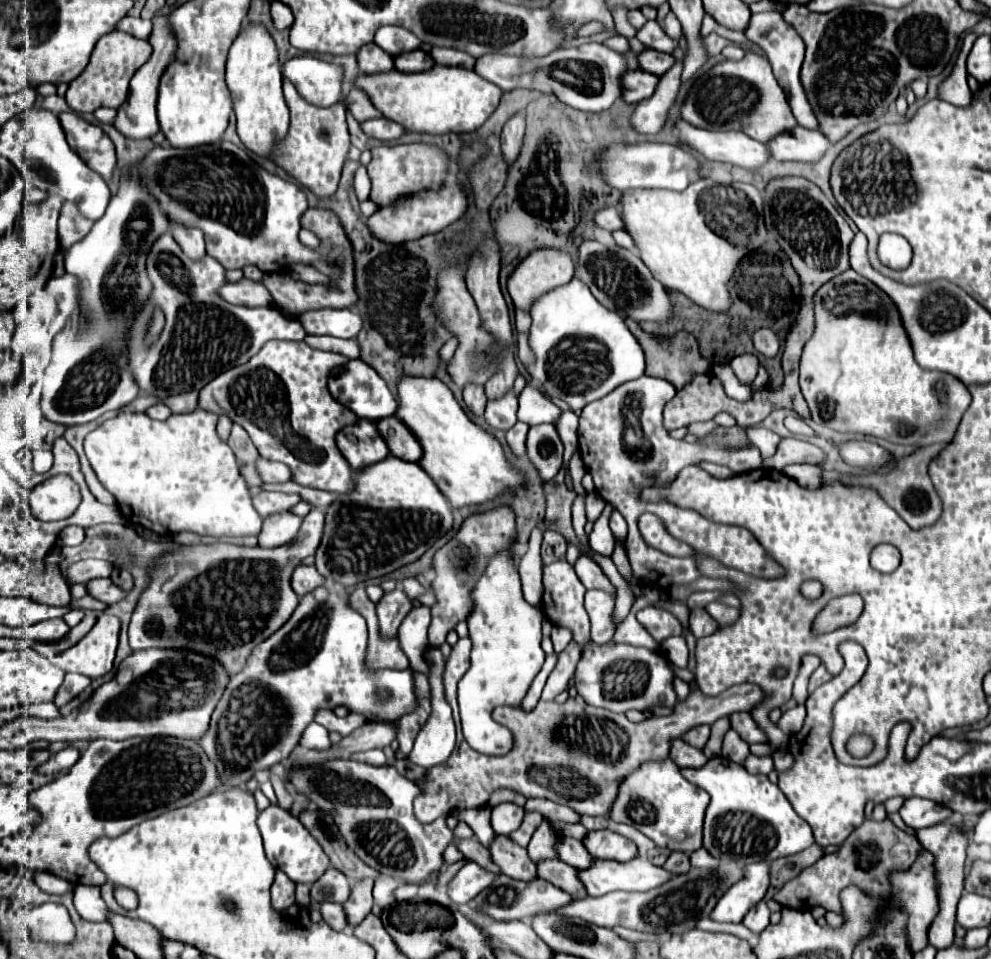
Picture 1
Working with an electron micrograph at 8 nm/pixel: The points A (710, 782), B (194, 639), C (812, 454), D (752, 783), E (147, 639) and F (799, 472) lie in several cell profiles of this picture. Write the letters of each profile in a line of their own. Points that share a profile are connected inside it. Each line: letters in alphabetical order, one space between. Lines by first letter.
A D
B E
C
F

